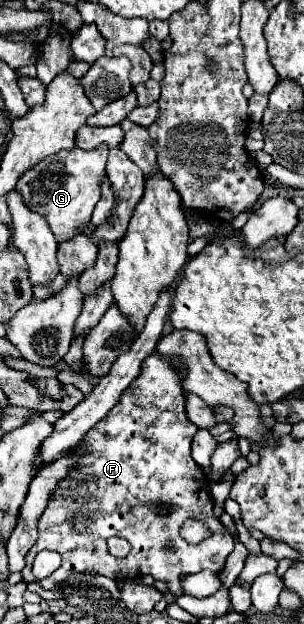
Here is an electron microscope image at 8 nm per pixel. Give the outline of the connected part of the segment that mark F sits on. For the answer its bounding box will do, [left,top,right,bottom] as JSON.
[22,355,234,595]

